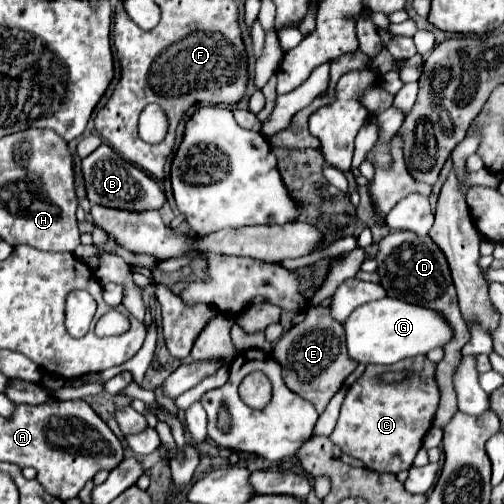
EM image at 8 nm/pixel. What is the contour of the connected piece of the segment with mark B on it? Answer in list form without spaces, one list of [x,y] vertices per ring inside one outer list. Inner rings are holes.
[[[101,144],[95,152],[91,152],[81,162],[85,190],[91,204],[129,210],[129,212],[143,212],[143,210],[161,210],[165,204],[165,194],[159,182],[139,170],[135,164],[123,160],[117,152],[113,152],[107,144]]]

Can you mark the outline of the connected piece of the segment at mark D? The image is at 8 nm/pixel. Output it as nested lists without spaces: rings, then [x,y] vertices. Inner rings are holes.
[[[391,232],[379,242],[379,252],[377,252],[377,274],[381,278],[381,286],[387,290],[387,296],[405,300],[409,304],[425,306],[431,310],[437,310],[439,314],[443,312],[443,318],[447,318],[449,326],[453,328],[453,338],[445,344],[445,358],[437,364],[437,382],[441,390],[441,404],[435,416],[435,426],[443,428],[451,420],[451,416],[457,412],[457,394],[451,382],[451,374],[455,370],[455,364],[459,364],[459,354],[465,342],[469,340],[469,330],[461,318],[459,312],[459,302],[455,294],[455,286],[451,280],[449,264],[443,256],[443,252],[431,242],[431,238],[419,238],[417,234],[411,232]]]

